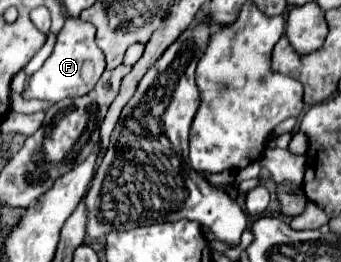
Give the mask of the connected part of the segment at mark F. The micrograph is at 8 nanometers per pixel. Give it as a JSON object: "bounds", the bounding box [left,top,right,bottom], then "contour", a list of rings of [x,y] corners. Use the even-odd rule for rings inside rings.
{"bounds":[24,18,106,102],"contour":[[[66,18],[64,28],[56,34],[52,54],[42,64],[42,68],[30,78],[30,84],[24,92],[24,96],[58,102],[58,100],[64,100],[64,98],[76,98],[76,96],[88,94],[106,68],[104,54],[96,46],[94,34],[96,34],[96,28],[90,22],[84,22],[80,18],[78,20]]]}

